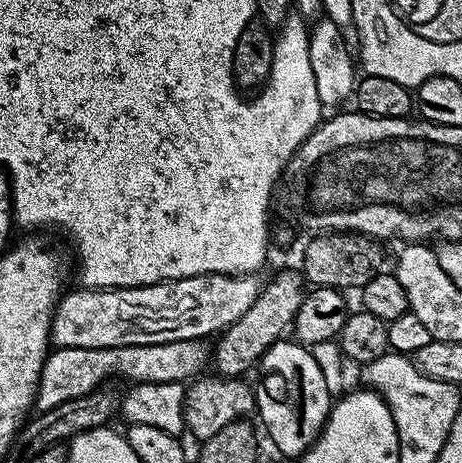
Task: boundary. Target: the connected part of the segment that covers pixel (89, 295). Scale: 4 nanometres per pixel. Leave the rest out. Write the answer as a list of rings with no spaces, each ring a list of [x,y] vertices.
[[[256,274],[195,276],[147,284],[145,288],[87,290],[73,296],[65,295],[59,301],[52,322],[52,343],[57,349],[104,350],[207,341],[215,332],[226,333],[258,302],[262,293],[260,278]]]

